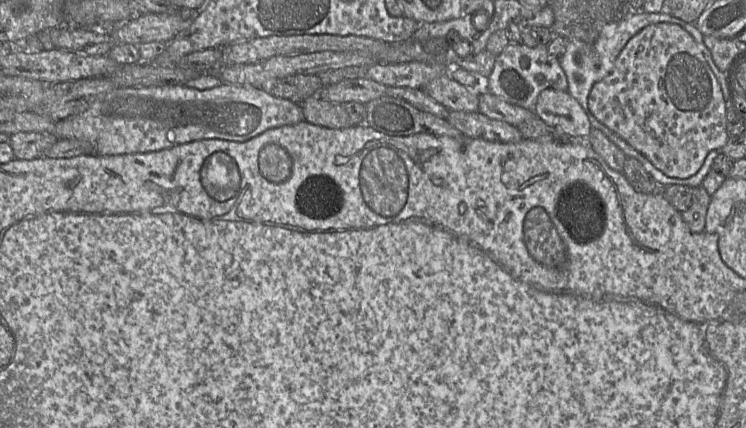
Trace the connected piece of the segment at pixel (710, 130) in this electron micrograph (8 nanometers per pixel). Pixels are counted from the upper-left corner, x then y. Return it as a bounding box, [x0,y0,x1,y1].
[588,22,729,178]

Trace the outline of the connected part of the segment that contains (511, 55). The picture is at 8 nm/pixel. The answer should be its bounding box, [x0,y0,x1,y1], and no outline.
[488,43,568,109]

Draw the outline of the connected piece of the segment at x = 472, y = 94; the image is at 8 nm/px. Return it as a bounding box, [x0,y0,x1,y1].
[422,74,480,112]

